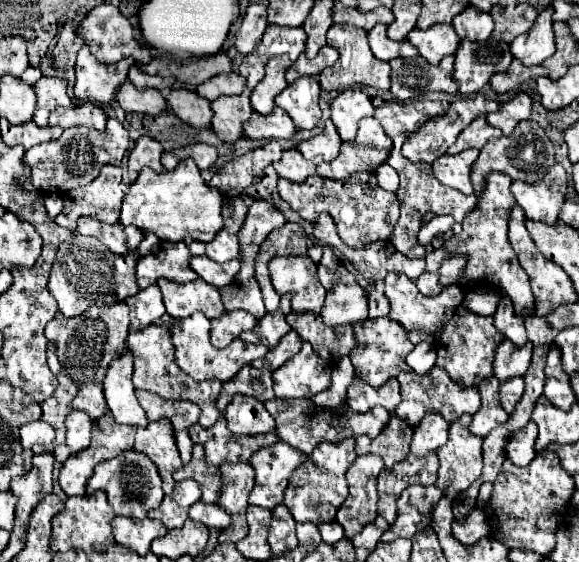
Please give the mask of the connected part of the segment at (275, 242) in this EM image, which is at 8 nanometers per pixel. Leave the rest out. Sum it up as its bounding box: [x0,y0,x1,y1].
[256,223,306,311]

